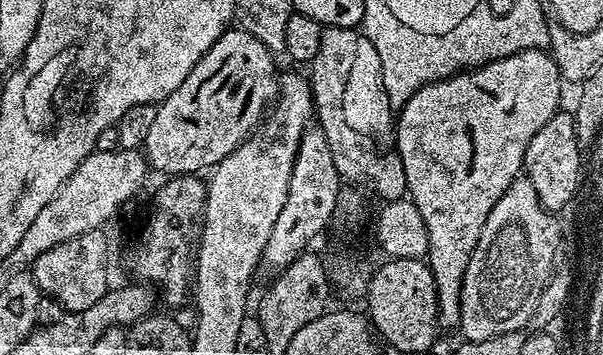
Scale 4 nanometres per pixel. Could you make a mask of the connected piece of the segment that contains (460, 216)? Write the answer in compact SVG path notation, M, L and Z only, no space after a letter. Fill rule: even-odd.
M524 49L515 55L507 55L498 61L491 60L486 65L481 65L477 69L468 71L458 71L452 77L445 77L442 81L433 81L425 85L411 99L407 99L405 104L400 106L399 112L395 117L395 128L397 131L397 154L401 156L403 171L405 172L405 188L407 190L408 200L412 201L414 207L419 211L419 215L425 224L425 236L427 238L427 264L437 288L437 320L442 326L453 325L460 326L461 323L461 284L463 275L467 271L467 263L475 251L475 243L479 243L479 231L483 231L483 223L487 223L487 215L495 203L499 203L499 195L511 187L511 183L518 180L525 164L527 155L527 143L535 139L535 131L547 123L559 111L557 105L561 101L561 85L563 78L561 72L557 70L557 62L544 49Z

